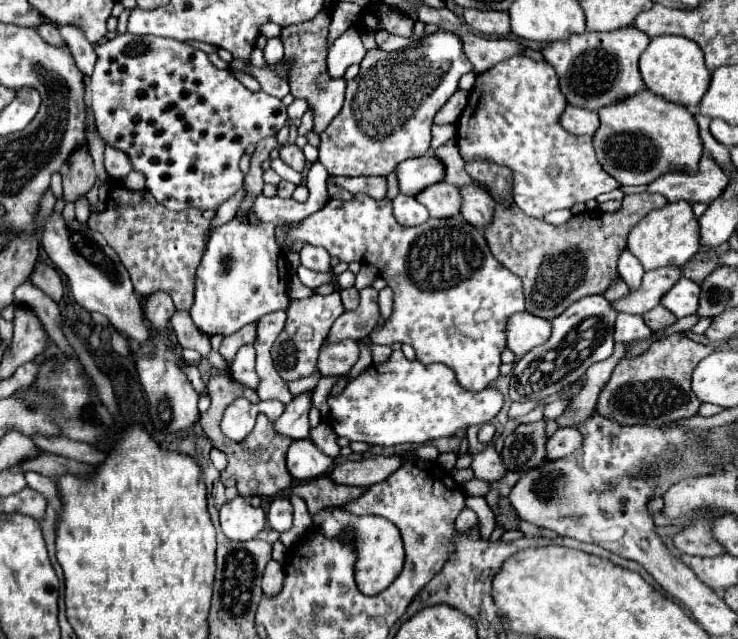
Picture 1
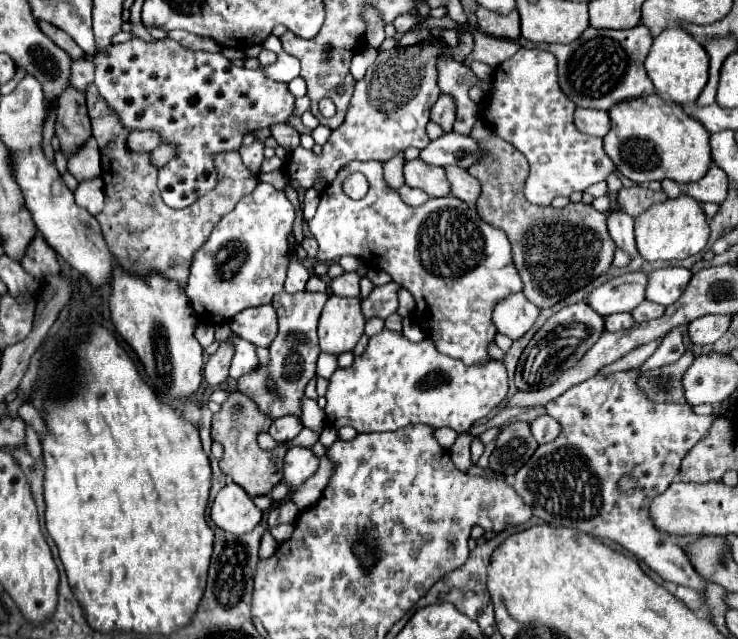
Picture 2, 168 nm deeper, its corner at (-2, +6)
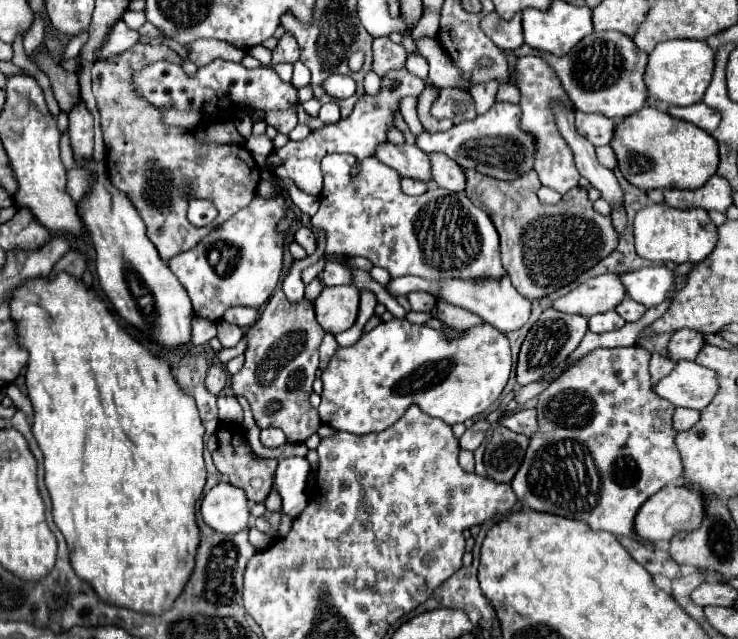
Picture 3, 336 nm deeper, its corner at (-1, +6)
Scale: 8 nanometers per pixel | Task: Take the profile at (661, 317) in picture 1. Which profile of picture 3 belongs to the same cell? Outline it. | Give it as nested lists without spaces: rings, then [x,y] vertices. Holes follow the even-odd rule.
[[[626,298],[618,308],[616,312],[626,320],[626,322],[634,322],[634,320],[640,320],[646,312],[646,306],[640,304],[640,302],[634,302],[632,298]]]

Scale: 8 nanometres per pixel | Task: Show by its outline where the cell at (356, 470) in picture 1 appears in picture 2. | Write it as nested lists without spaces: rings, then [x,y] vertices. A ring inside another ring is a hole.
[[[323,456],[317,474],[313,474],[297,492],[293,492],[293,502],[297,504],[299,510],[311,508],[321,498],[321,492],[327,486],[331,474],[333,474],[333,464]]]

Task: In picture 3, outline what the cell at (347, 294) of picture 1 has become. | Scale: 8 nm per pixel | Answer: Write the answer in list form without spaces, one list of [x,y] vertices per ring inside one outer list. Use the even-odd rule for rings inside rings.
[[[328,260],[324,272],[320,274],[324,286],[340,286],[340,284],[352,284],[352,274],[350,270],[336,260]]]

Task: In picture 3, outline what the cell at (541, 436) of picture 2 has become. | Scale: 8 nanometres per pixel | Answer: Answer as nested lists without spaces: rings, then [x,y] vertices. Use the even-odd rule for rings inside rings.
[[[520,410],[520,412],[516,412],[516,414],[508,414],[506,418],[500,420],[500,424],[530,438],[530,436],[534,436],[536,430],[538,430],[536,410]]]

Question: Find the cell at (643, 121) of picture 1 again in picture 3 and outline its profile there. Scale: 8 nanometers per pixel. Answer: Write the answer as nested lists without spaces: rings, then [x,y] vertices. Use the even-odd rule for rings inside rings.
[[[644,106],[636,114],[624,118],[616,126],[610,146],[618,158],[622,176],[642,190],[696,190],[706,184],[718,168],[718,142],[708,132],[654,106]]]

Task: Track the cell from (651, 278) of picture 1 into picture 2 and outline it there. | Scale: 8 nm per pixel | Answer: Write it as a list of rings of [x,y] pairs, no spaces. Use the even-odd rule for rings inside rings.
[[[633,272],[623,276],[613,276],[595,290],[589,292],[585,302],[601,316],[615,312],[631,312],[645,300],[647,274]]]

